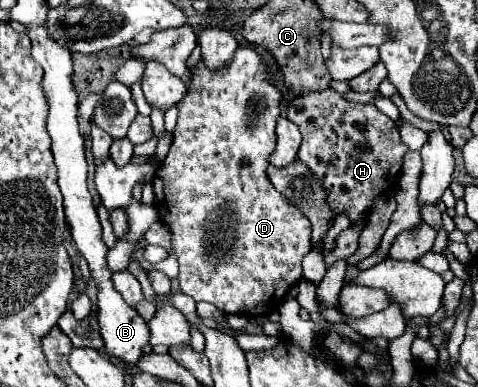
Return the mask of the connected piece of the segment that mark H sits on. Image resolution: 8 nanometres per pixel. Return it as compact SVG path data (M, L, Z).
M332 87L296 97L286 115L300 127L302 145L298 159L324 183L332 209L346 211L352 221L366 219L378 195L392 195L394 181L402 167L402 155L408 151L400 143L398 127L374 103L354 103L344 99Z

